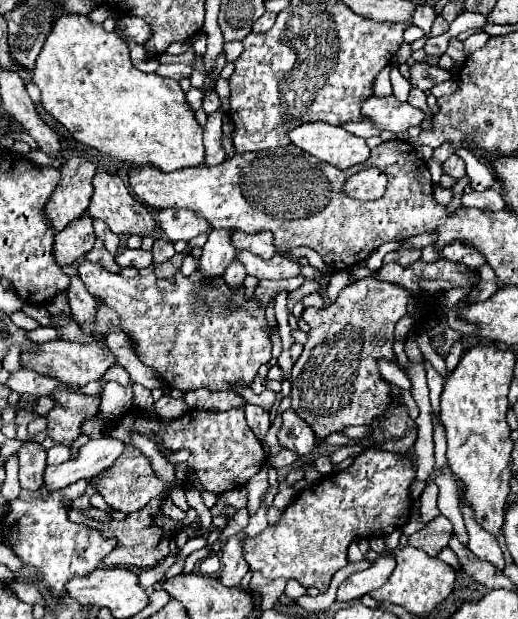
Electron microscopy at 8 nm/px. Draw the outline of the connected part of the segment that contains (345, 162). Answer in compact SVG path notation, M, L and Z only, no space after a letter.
M305 123L289 133L291 143L299 149L315 155L317 159L337 167L349 169L357 163L365 163L369 159L371 149L365 139L359 139L347 133L343 127L335 127L329 123Z

